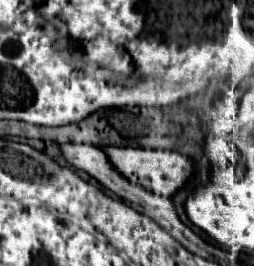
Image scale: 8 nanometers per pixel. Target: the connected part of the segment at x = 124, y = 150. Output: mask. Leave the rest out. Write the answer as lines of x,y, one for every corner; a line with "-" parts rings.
106,147
104,149
114,165
114,169
118,169
122,175
126,175
132,183
138,183
146,189
150,189
152,193
170,197
176,191
180,191
186,181
192,177
194,171
194,163
190,161
190,157
178,153
178,151
166,151
166,149
130,149
130,147

